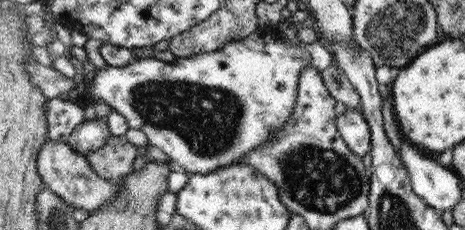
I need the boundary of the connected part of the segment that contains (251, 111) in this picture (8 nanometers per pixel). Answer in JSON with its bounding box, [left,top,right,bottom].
[83,29,312,174]

